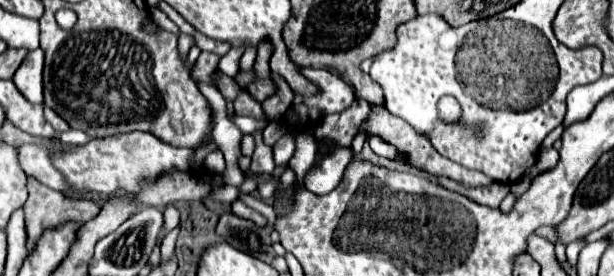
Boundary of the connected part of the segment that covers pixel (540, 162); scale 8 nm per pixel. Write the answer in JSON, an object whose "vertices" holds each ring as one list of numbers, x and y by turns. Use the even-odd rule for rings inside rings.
{"vertices":[[541,149,541,153,539,153,539,159,537,159,537,163,533,165,533,171,527,171,527,177,537,177,539,173,543,173,543,171,549,171,549,169,553,169,555,165,557,165,557,161,559,161,559,153,557,153,557,149]]}

